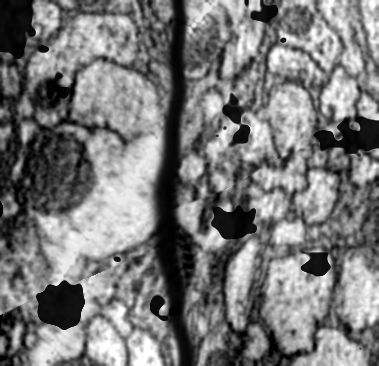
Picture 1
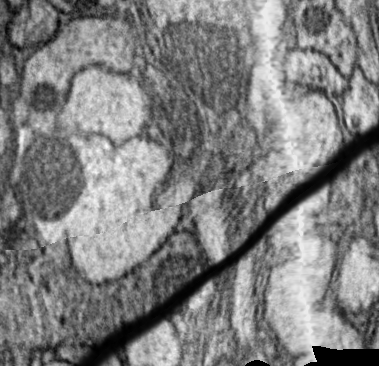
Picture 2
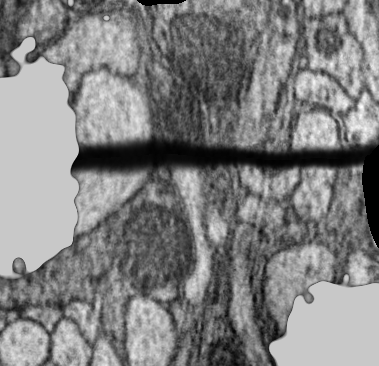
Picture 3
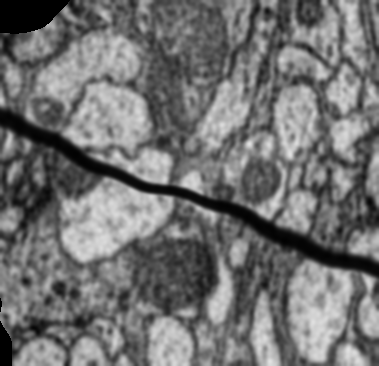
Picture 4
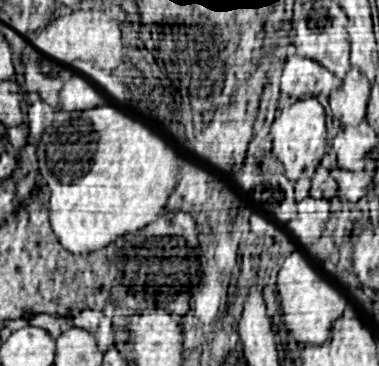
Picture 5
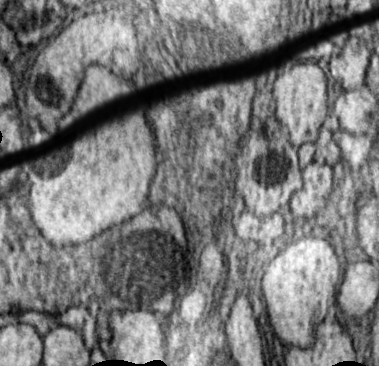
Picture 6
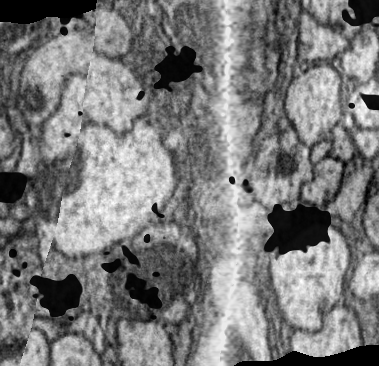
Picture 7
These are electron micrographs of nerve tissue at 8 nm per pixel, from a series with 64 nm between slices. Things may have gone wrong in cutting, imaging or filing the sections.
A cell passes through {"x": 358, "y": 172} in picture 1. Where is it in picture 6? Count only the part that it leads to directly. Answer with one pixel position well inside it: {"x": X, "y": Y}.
{"x": 355, "y": 150}

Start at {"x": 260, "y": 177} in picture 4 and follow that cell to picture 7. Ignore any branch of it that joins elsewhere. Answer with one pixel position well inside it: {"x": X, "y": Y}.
{"x": 284, "y": 166}

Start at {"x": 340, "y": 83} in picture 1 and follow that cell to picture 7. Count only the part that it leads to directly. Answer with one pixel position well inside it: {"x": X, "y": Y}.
{"x": 360, "y": 61}

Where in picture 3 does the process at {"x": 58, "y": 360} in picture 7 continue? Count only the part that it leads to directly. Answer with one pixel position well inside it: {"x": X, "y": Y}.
{"x": 73, "y": 355}

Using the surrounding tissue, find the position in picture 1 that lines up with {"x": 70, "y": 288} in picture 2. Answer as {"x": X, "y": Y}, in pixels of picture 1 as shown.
{"x": 38, "y": 285}

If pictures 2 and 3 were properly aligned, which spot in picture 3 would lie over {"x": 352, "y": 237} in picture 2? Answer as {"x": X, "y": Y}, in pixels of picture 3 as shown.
{"x": 349, "y": 248}

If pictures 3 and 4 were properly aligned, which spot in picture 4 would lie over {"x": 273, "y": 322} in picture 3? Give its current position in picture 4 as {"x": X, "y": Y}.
{"x": 292, "y": 346}

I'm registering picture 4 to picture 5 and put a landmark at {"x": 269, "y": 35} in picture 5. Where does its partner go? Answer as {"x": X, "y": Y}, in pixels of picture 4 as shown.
{"x": 264, "y": 18}

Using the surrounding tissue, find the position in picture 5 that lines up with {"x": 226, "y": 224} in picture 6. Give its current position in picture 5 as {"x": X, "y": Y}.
{"x": 242, "y": 221}

